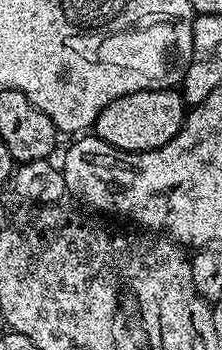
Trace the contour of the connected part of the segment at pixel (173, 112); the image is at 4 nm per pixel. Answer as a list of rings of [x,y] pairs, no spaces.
[[[172,87],[143,90],[115,98],[99,114],[92,131],[111,146],[124,152],[150,152],[175,138],[187,115],[187,105],[180,93]]]

